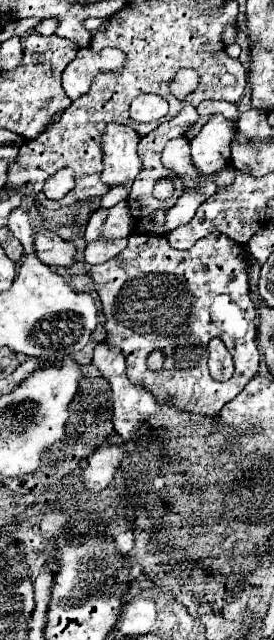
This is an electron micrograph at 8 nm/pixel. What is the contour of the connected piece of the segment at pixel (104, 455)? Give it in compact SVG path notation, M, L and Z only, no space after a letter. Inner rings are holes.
M105 445L87 459L87 469L83 469L83 481L89 491L101 491L105 489L111 479L115 469L119 467L123 451L117 445Z

